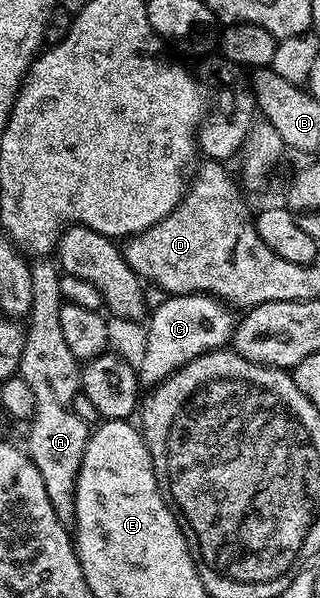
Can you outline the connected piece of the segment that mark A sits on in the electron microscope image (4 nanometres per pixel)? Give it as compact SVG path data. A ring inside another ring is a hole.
M37 258L30 263L32 306L27 315L25 347L19 375L27 382L34 396L34 414L29 427L29 459L43 476L47 500L55 508L55 516L66 528L73 526L75 516L75 484L83 462L83 452L89 443L90 423L84 422L73 410L75 396L81 390L81 372L71 348L67 348L63 328L59 325L59 308L62 304L61 274L56 263L49 258Z

